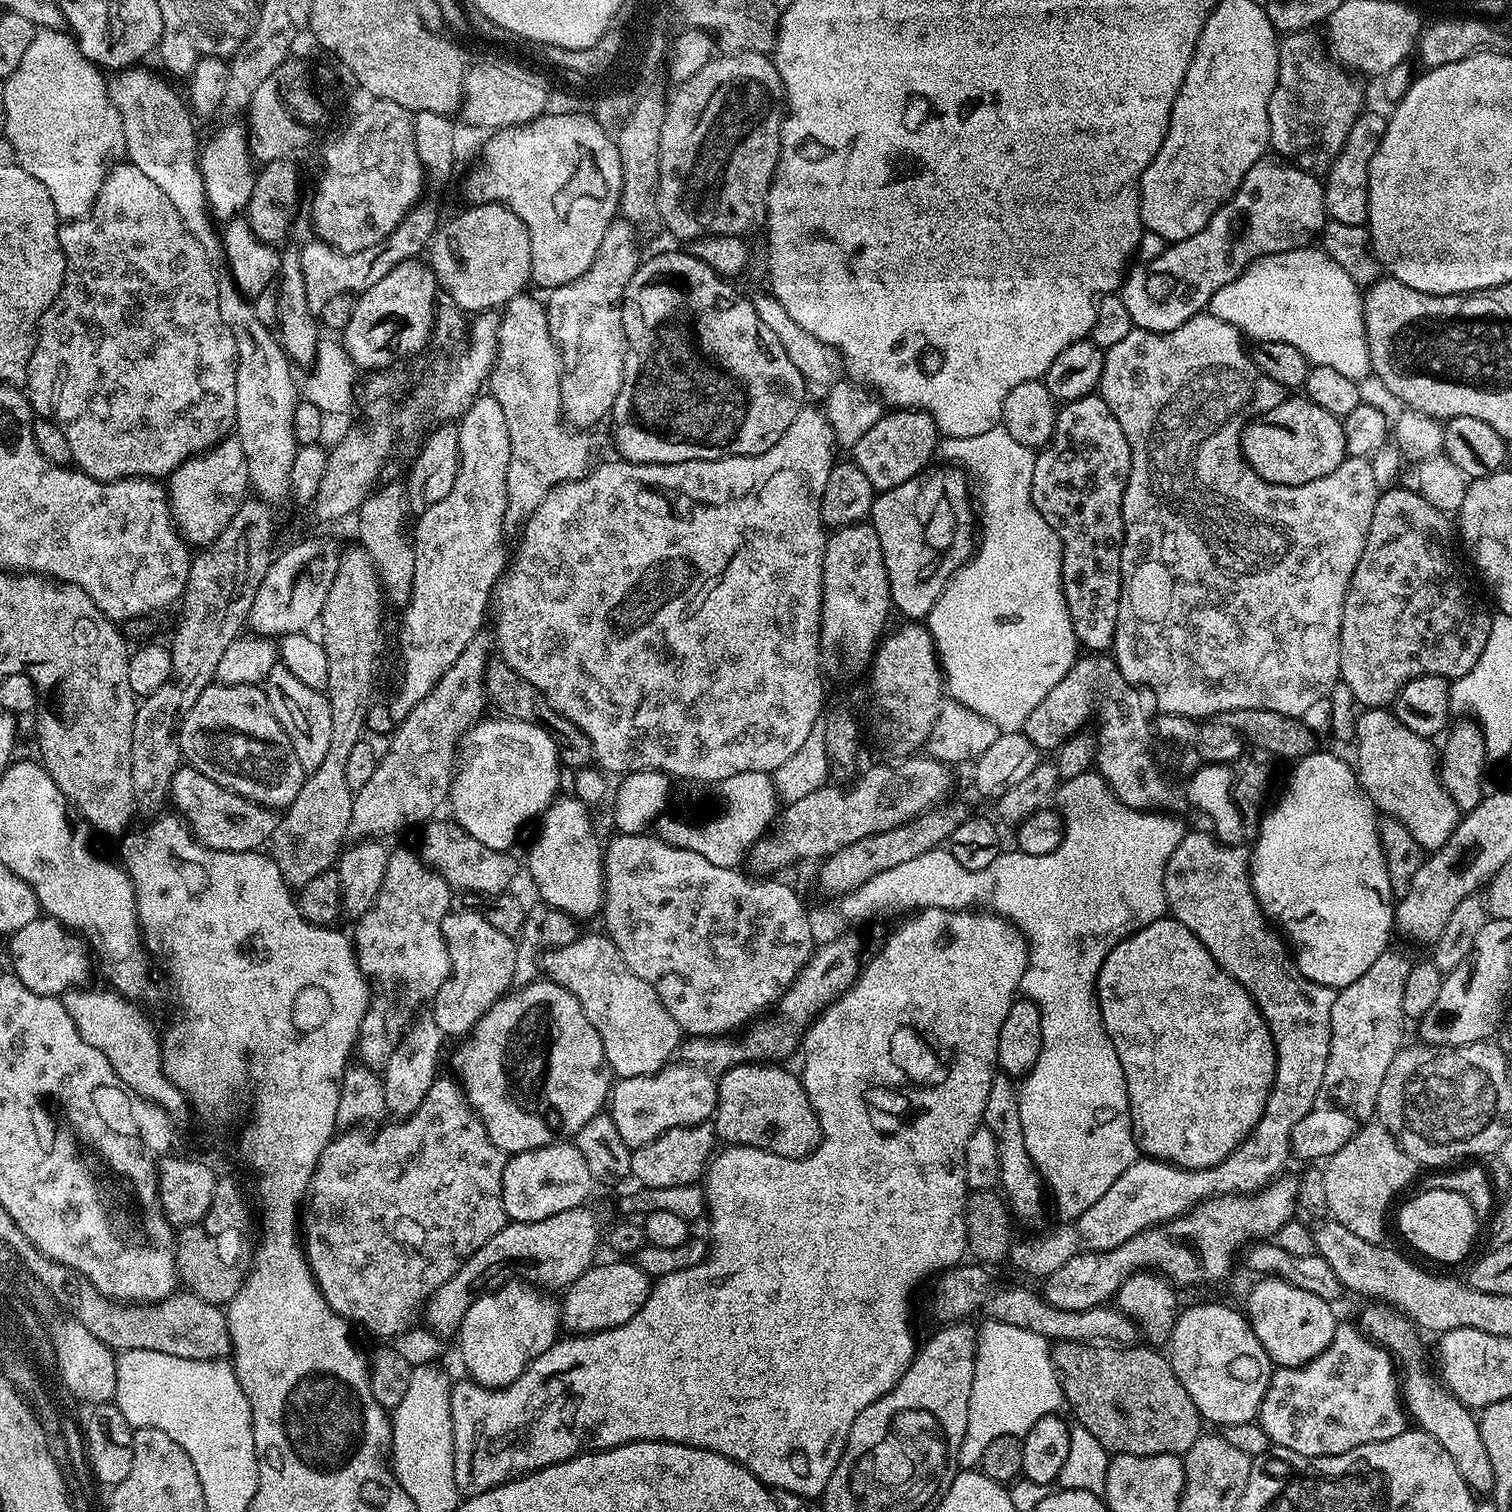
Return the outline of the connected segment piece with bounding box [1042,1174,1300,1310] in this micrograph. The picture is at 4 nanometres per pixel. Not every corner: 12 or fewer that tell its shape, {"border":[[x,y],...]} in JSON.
{"border":[[1300,1185],[1215,1196],[1043,1277],[1058,1310],[1107,1305],[1136,1272],[1216,1284],[1275,1237]]}

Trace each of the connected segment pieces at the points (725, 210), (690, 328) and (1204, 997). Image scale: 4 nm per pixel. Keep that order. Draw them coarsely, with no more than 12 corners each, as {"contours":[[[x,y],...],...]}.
{"contours":[[[720,54],[675,89],[660,135],[663,227],[765,227],[784,83]],[[691,251],[624,287],[621,457],[756,456],[806,381]],[[1175,918],[1100,967],[1139,1144],[1262,1118],[1260,1007]]]}

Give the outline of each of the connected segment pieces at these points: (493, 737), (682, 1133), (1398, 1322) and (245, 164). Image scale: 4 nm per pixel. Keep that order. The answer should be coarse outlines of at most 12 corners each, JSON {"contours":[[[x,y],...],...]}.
{"contours":[[[482,718],[466,733],[451,815],[508,852],[557,799],[546,730]],[[711,1123],[666,1130],[631,1149],[631,1179],[681,1188],[705,1175]],[[1372,1302],[1358,1324],[1405,1368],[1411,1423],[1442,1446],[1473,1493],[1495,1489],[1473,1409],[1420,1360],[1421,1333]],[[247,127],[203,145],[200,172],[220,222],[247,207],[256,181]]]}

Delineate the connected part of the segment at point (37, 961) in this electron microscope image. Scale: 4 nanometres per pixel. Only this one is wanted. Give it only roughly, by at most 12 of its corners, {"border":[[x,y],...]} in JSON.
{"border":[[55,919],[11,933],[11,971],[56,996],[88,972],[85,941]]}

